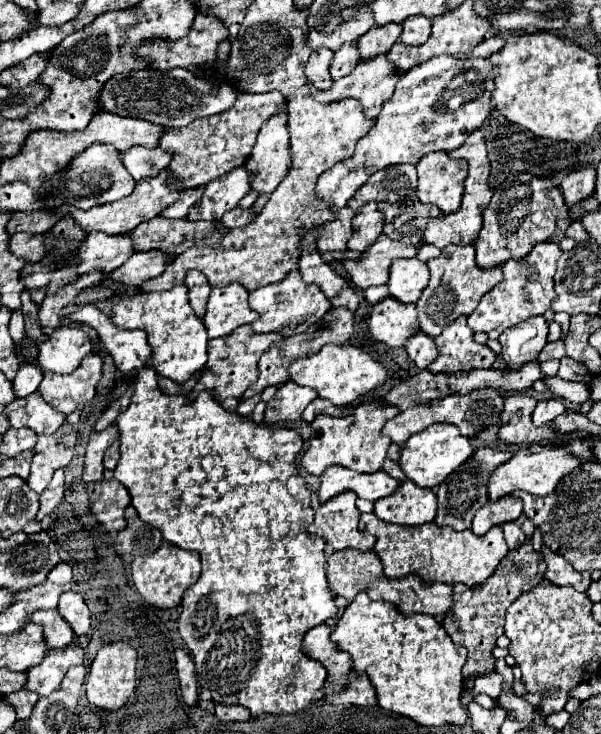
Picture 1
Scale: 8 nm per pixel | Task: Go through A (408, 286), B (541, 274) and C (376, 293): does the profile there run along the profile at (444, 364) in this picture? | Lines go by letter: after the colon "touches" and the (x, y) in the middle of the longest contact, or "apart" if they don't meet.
A: apart
B: touches (468, 326)
C: apart

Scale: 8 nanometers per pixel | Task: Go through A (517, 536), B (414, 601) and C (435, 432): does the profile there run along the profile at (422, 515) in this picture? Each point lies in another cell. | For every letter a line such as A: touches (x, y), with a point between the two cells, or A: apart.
A: apart
B: apart
C: touches (419, 485)

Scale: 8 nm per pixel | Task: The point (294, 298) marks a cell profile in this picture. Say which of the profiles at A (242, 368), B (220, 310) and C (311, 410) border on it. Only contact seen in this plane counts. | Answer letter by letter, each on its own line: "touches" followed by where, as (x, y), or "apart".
A: touches (266, 331)
B: touches (252, 309)
C: apart

